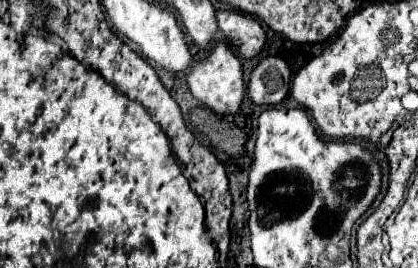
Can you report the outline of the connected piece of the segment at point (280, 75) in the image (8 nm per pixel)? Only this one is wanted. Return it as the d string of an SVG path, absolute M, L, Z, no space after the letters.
M262 57L252 69L248 95L256 105L280 105L290 89L290 69L282 57Z

